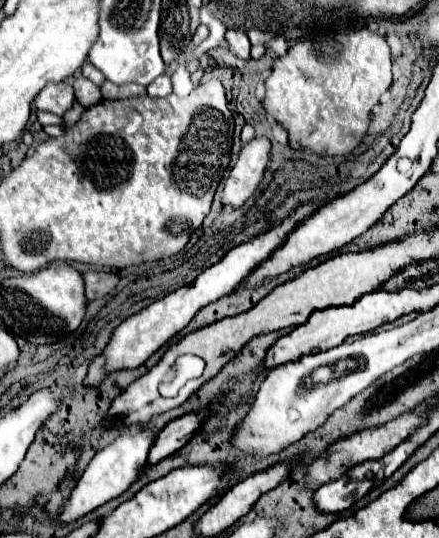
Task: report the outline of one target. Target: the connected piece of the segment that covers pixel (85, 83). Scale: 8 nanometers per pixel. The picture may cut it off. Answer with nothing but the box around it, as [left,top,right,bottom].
[73,76,102,107]

